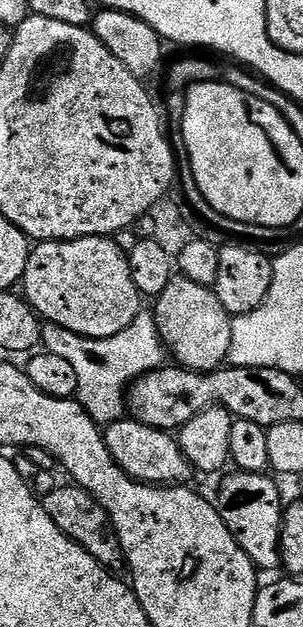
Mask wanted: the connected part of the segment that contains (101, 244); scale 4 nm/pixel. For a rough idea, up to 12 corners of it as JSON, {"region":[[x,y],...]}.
{"region":[[108,236],[46,240],[24,299],[42,321],[111,338],[143,310]]}

